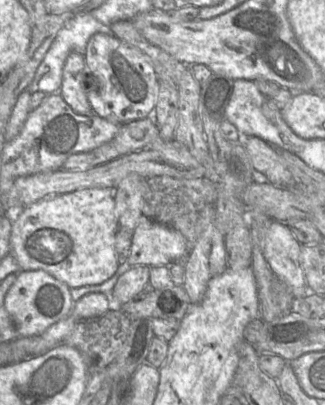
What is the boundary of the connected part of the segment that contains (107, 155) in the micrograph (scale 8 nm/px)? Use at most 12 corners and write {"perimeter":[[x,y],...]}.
{"perimeter":[[148,117],[121,125],[101,146],[69,156],[62,169],[85,171],[160,139]]}

